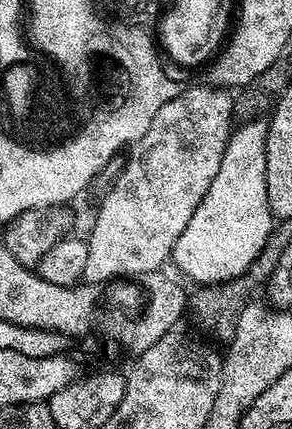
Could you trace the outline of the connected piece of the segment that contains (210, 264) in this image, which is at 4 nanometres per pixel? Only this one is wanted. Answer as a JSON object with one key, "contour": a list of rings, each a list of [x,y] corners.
{"contour":[[[258,118],[240,123],[232,131],[213,186],[209,186],[205,198],[201,198],[201,206],[193,210],[193,218],[181,230],[181,238],[177,238],[171,260],[189,279],[196,280],[196,285],[237,278],[261,254],[270,236],[273,217],[265,182],[267,125],[266,119]]]}

